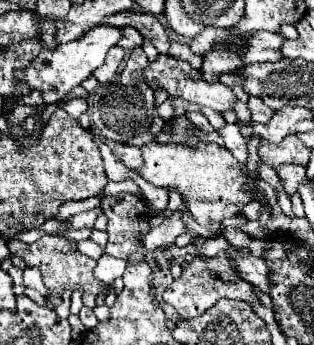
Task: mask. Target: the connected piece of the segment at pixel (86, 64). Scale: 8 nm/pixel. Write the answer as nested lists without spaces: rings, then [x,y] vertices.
[[[96,25],[90,31],[86,31],[80,39],[68,41],[58,45],[56,51],[48,51],[44,49],[30,65],[26,71],[18,71],[16,79],[18,81],[26,81],[30,85],[30,89],[38,89],[42,91],[44,103],[58,103],[62,101],[76,85],[80,85],[84,79],[88,79],[94,69],[98,69],[110,47],[114,47],[122,37],[122,29],[120,27],[112,27],[112,25]]]

